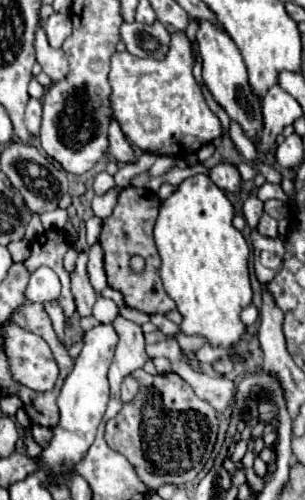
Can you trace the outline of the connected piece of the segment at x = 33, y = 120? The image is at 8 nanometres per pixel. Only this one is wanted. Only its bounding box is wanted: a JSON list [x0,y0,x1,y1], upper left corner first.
[24,99,42,135]

